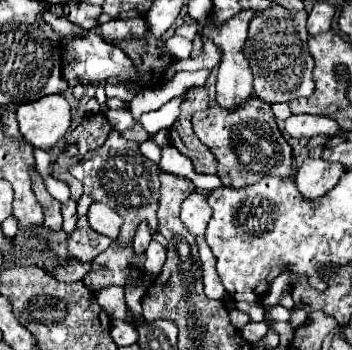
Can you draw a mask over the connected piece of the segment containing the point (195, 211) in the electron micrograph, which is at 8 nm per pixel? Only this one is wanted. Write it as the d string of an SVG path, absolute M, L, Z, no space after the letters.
M192 192L182 202L182 208L180 208L180 220L186 224L186 228L194 236L202 236L204 234L206 224L210 220L210 214L212 214L212 210L210 210L210 206L206 202L206 196L202 196L198 192Z

